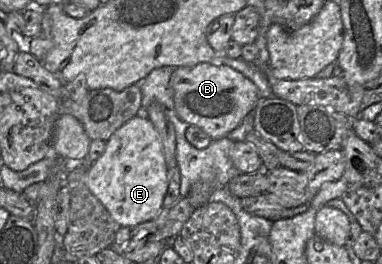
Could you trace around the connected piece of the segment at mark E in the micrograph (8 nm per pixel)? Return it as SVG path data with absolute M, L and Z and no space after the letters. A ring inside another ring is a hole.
M147 113L130 119L106 141L104 153L87 169L86 185L121 227L134 228L158 215L168 189L168 167L160 135Z

